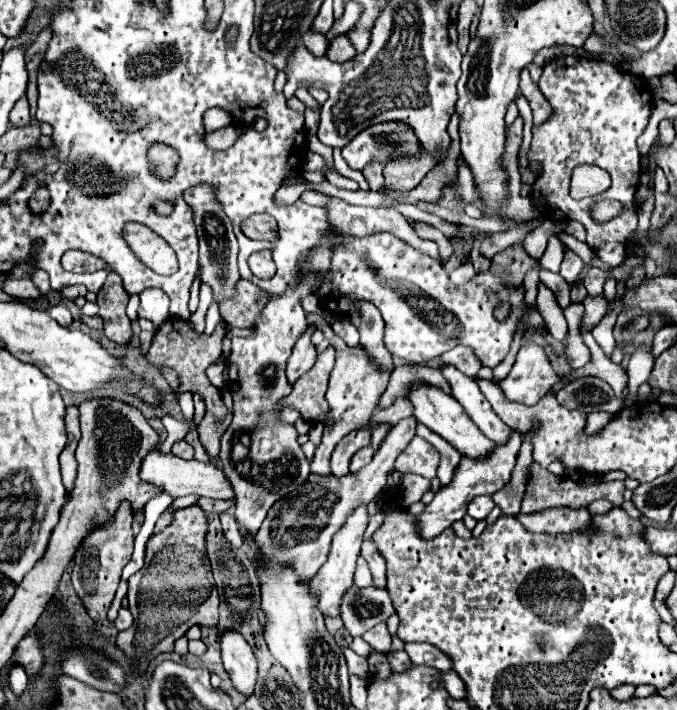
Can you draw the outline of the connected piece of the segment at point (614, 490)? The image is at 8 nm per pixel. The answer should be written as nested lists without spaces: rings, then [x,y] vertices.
[[[534,464],[532,466],[532,478],[526,486],[526,496],[522,500],[522,514],[534,514],[534,512],[542,512],[542,510],[548,510],[548,508],[586,508],[590,502],[594,502],[598,498],[606,498],[614,506],[622,506],[622,502],[624,502],[624,482],[616,480],[616,482],[584,484],[584,482],[574,482],[570,478],[554,476],[548,470]]]

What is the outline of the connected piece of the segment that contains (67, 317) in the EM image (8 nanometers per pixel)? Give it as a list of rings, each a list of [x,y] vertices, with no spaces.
[[[54,304],[50,310],[48,310],[48,314],[60,324],[60,326],[70,326],[72,324],[72,312],[64,306],[64,304]]]

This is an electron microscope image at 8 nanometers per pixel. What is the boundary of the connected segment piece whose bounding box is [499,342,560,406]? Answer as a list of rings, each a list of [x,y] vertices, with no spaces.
[[[526,342],[520,348],[518,356],[516,356],[516,362],[514,362],[508,376],[499,383],[499,386],[510,401],[520,402],[520,404],[526,404],[526,406],[534,406],[546,392],[550,392],[550,388],[558,380],[560,378],[552,370],[552,366],[546,358],[546,352],[540,346],[536,346],[534,342]]]

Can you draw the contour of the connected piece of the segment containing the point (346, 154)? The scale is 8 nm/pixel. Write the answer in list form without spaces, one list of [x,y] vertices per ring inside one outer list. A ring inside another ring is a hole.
[[[384,122],[366,128],[350,144],[342,148],[342,158],[354,170],[362,170],[370,160],[378,158],[386,164],[390,158],[396,158],[406,152],[416,152],[418,140],[414,130],[402,122]],[[406,140],[406,144],[400,144]]]

